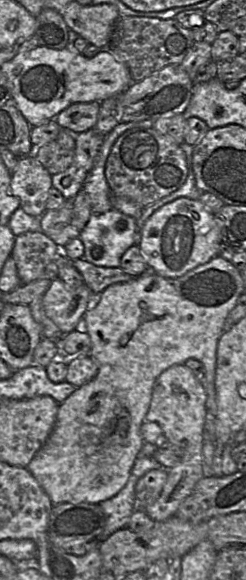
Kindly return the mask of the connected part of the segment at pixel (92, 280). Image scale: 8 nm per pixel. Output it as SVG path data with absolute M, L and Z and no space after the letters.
M59 249L59 255L54 259L58 269L64 265L72 265L83 277L86 284L94 294L101 294L107 287L116 283L128 282L133 276L126 273L120 267L106 268L93 265L86 260L71 260L64 255L62 249Z

